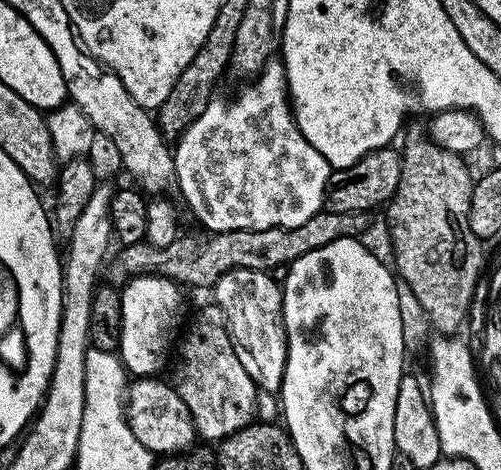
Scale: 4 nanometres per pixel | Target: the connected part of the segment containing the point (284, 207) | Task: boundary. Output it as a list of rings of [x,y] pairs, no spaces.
[[[272,59],[268,61],[267,66],[259,72],[258,77],[248,80],[244,85],[247,86],[232,101],[226,101],[221,95],[213,96],[205,107],[205,111],[201,111],[201,115],[197,115],[197,119],[193,119],[193,123],[189,123],[189,127],[183,133],[182,140],[178,142],[179,149],[183,152],[183,161],[181,157],[181,177],[184,177],[183,197],[187,200],[188,207],[195,212],[196,219],[212,234],[233,232],[238,229],[292,229],[293,227],[301,227],[301,223],[313,219],[313,215],[324,212],[325,187],[329,175],[333,172],[331,164],[325,159],[325,155],[321,155],[321,151],[317,151],[317,147],[313,147],[313,143],[309,143],[309,139],[303,137],[302,131],[297,127],[293,106],[287,91],[287,72],[282,60]]]

